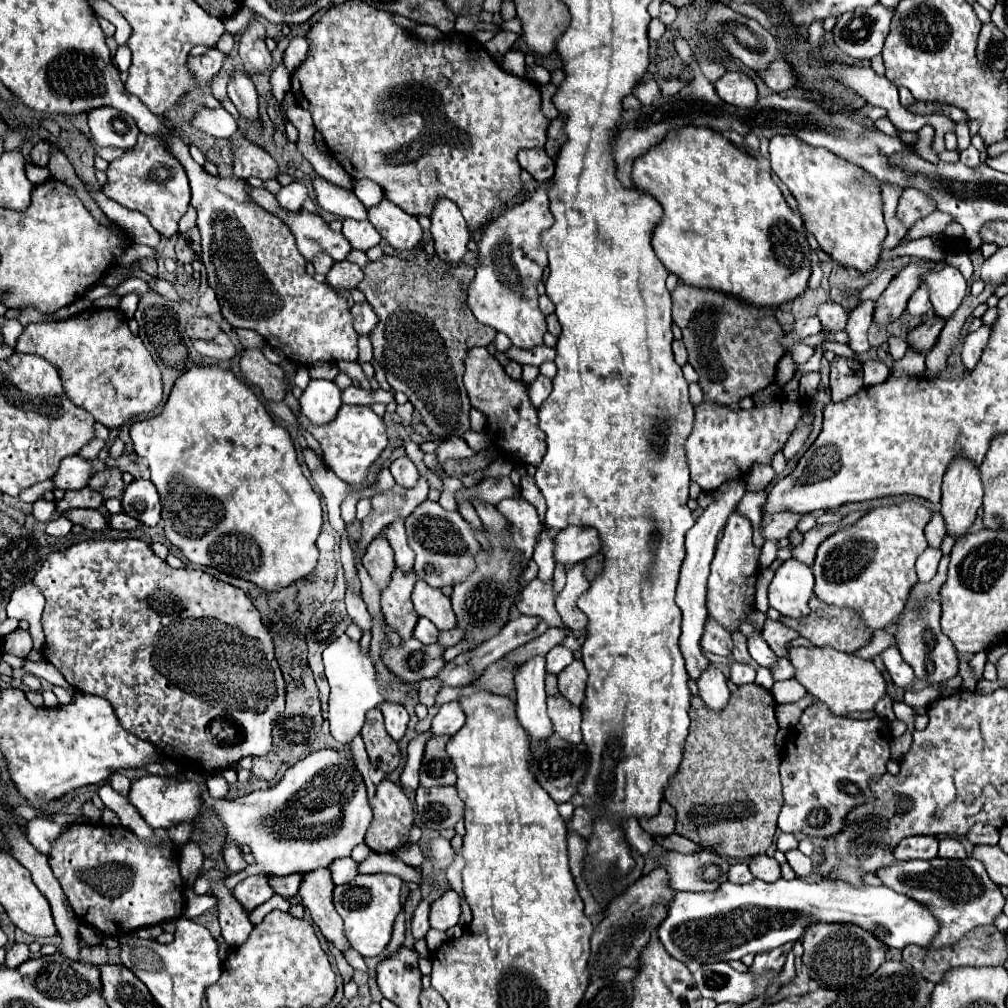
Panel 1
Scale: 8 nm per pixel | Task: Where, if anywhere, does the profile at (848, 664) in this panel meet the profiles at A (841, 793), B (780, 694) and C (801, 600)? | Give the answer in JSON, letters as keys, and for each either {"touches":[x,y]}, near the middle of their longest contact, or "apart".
{"A":{"touches":[828,707]},"B":{"touches":[801,684]},"C":"apart"}

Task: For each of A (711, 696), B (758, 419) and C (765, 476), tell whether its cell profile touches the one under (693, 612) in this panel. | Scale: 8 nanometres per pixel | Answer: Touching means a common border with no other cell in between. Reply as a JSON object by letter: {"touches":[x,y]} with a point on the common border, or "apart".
{"A":{"touches":[702,670]},"B":{"touches":[727,480]},"C":{"touches":[746,484]}}

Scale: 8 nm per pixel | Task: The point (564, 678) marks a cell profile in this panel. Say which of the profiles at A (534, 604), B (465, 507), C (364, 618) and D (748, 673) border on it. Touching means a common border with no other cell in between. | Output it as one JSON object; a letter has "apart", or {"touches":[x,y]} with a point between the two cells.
{"A":"apart","B":"apart","C":"apart","D":"apart"}

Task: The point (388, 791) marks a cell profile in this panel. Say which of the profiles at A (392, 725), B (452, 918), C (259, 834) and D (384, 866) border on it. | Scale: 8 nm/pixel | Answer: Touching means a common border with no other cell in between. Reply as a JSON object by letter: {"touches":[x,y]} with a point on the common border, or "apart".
{"A":"apart","B":"apart","C":{"touches":[371,819]},"D":{"touches":[381,852]}}

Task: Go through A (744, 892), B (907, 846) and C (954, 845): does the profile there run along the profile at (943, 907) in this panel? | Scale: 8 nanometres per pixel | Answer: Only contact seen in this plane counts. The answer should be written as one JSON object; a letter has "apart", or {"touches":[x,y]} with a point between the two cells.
{"A":{"touches":[919,902]},"B":{"touches":[917,859]},"C":{"touches":[952,858]}}

